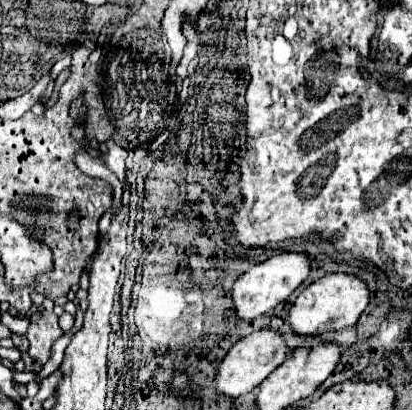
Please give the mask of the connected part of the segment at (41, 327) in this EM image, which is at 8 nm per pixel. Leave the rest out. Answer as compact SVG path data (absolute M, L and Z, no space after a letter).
M41 310L39 320L29 320L29 328L25 332L25 338L29 340L29 354L33 360L47 362L53 342L63 334L63 330L57 324L57 316L53 312Z

